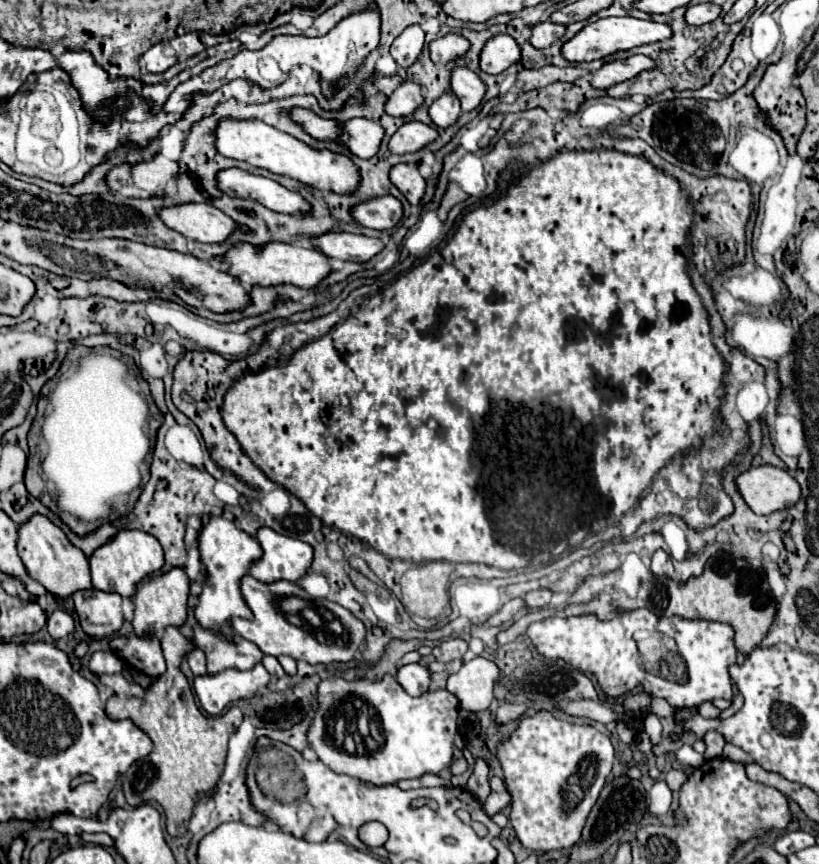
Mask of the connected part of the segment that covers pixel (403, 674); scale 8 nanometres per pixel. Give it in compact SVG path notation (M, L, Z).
M410 663L398 669L396 681L404 687L404 691L412 697L422 695L430 687L430 671L420 663Z

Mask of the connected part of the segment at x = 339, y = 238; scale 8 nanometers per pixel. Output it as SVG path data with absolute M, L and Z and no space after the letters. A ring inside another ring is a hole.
M326 231L324 235L314 235L310 243L314 249L318 249L328 257L358 263L372 259L382 249L380 239L352 233L330 233L330 231Z

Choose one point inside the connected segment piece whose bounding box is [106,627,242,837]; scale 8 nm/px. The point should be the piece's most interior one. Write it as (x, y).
(189, 747)

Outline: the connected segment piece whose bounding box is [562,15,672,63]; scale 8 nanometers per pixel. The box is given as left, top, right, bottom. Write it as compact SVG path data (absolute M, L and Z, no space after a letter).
M604 17L598 19L594 23L588 23L584 29L580 29L570 41L566 41L562 45L562 57L572 61L572 63L582 63L582 61L594 61L594 59L602 59L608 57L616 51L624 51L624 49L632 49L636 45L644 45L644 43L654 43L654 41L662 41L672 37L672 29L666 23L658 23L658 21L644 21L644 19L636 19L636 17Z

